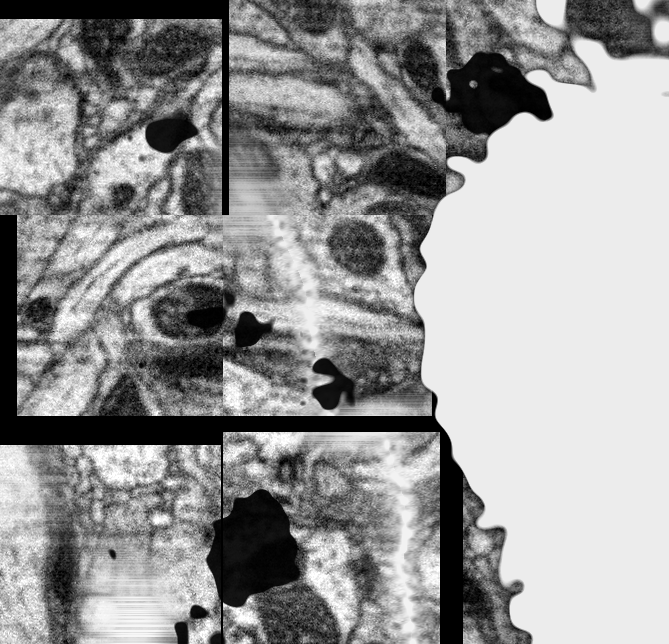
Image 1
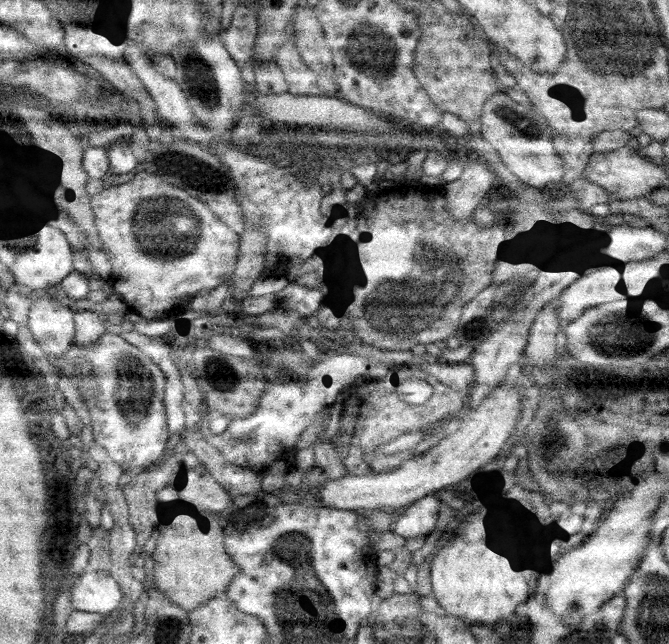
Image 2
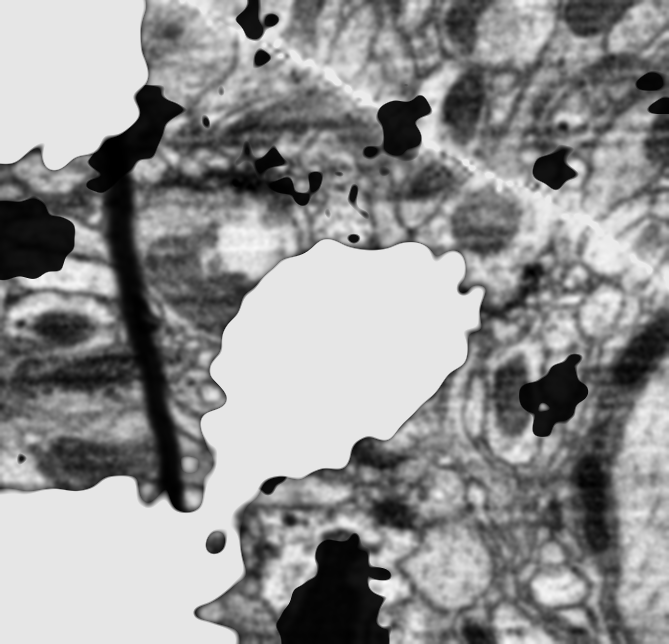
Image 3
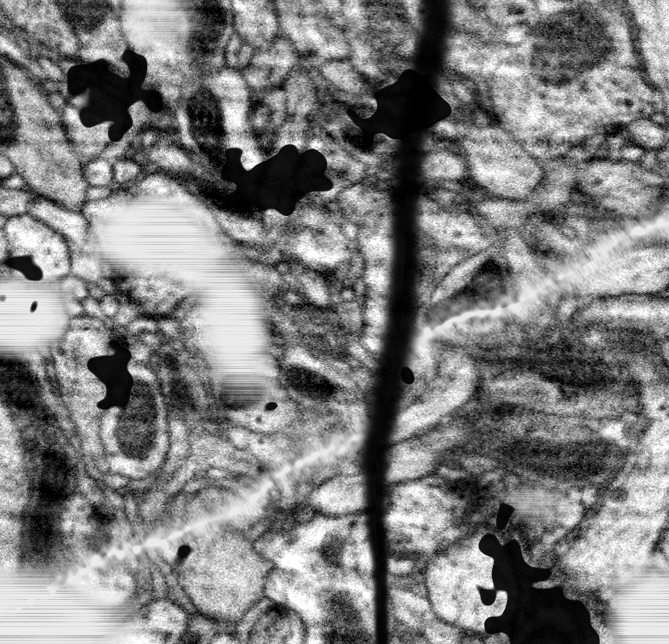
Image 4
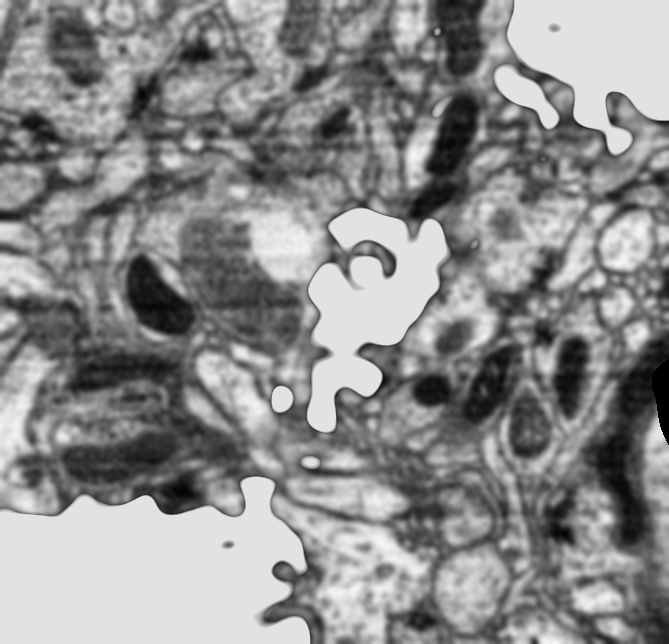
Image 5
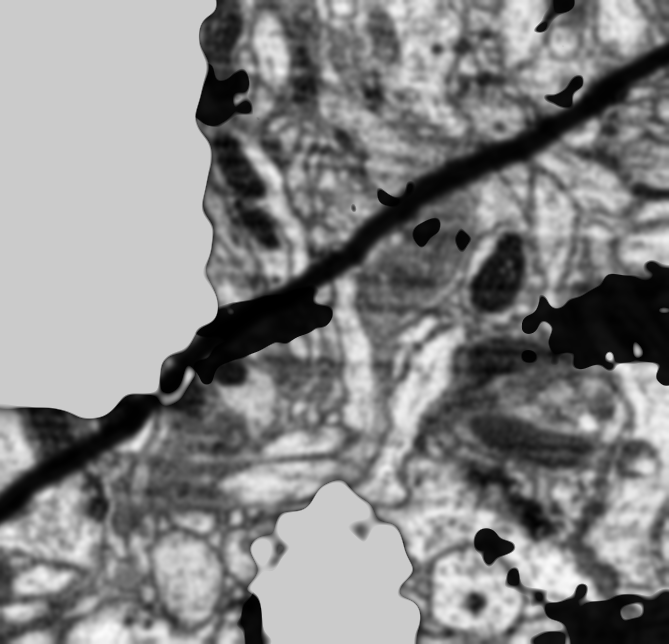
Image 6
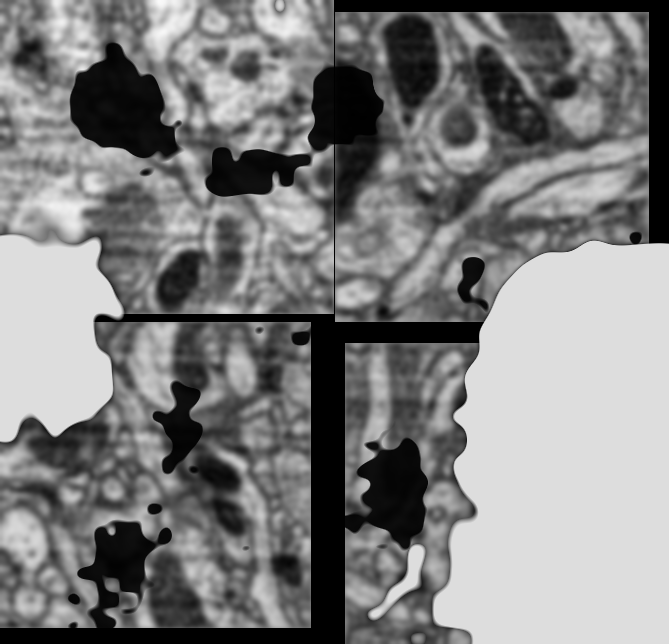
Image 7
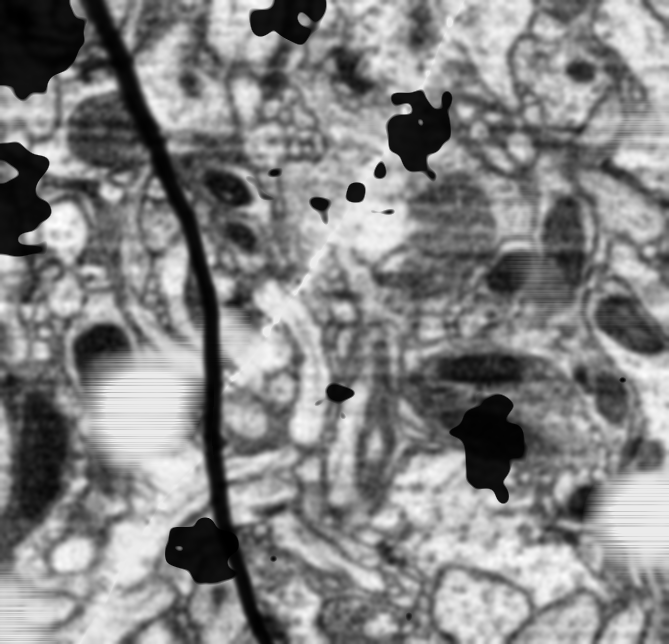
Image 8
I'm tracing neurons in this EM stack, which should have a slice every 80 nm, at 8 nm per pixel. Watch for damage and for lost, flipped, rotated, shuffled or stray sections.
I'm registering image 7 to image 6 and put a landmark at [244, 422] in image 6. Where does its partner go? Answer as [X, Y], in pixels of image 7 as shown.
[571, 132]

